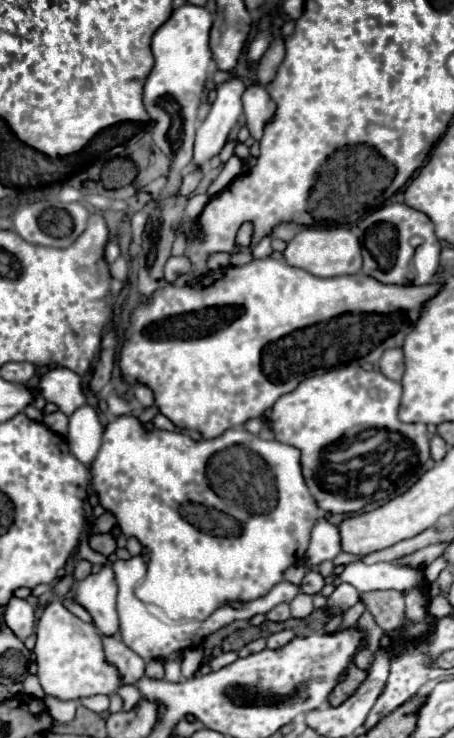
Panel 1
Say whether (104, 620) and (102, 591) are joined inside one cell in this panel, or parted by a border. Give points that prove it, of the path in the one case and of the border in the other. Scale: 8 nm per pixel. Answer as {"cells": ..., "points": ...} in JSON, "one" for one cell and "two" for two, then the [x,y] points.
{"cells":"one","points":[[105,620]]}

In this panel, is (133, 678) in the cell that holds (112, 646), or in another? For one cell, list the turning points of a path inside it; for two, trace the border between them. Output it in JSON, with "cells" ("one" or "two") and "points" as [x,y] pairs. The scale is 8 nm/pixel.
{"cells":"one","points":[[122,662]]}

